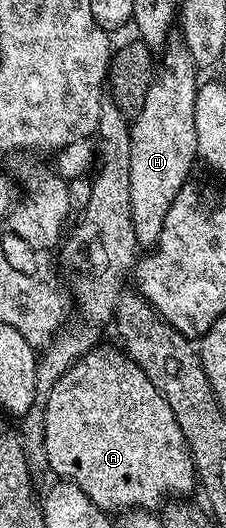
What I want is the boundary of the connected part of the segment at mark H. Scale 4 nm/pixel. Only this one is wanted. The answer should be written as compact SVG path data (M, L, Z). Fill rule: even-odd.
M182 46L173 47L161 59L162 70L152 82L145 105L141 105L141 113L131 123L129 201L135 242L140 248L145 247L143 249L155 247L170 205L178 191L189 182L190 175L187 174L197 163L197 132L194 128L197 64ZM163 67L167 71L163 71Z

